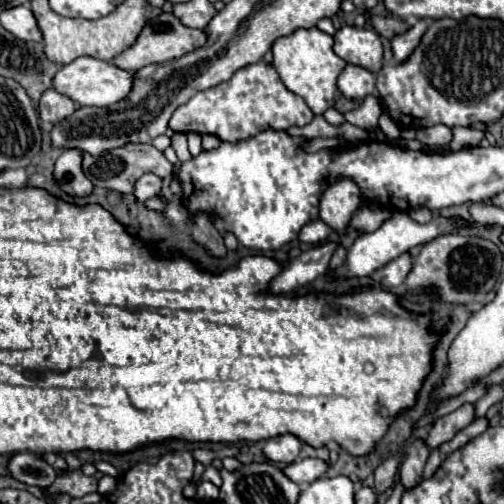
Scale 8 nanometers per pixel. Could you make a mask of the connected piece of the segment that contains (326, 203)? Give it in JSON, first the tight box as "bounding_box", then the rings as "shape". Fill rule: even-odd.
{"bounding_box":[320,180,362,234],"shape":[[[338,180],[334,188],[326,188],[320,204],[320,220],[324,220],[334,232],[346,234],[354,212],[362,206],[362,196],[352,180]]]}

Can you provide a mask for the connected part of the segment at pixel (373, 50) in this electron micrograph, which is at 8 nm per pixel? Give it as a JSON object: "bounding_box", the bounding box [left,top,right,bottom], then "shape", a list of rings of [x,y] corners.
{"bounding_box":[334,26,382,74],"shape":[[[344,26],[334,34],[334,52],[348,64],[362,66],[374,74],[382,68],[382,42],[374,30]]]}

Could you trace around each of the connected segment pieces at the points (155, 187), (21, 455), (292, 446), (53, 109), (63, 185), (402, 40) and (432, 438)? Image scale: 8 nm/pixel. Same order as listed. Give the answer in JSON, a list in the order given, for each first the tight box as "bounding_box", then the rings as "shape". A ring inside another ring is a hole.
[{"bounding_box":[132,174,162,202],"shape":[[[144,174],[144,176],[140,176],[140,178],[136,180],[132,194],[134,194],[134,198],[136,198],[138,202],[144,202],[144,200],[152,198],[154,194],[158,194],[160,188],[162,188],[162,178],[160,178],[160,176]]]},{"bounding_box":[8,452,56,490],"shape":[[[18,452],[16,456],[12,456],[12,460],[8,462],[8,474],[14,480],[40,490],[48,488],[56,478],[56,472],[48,462],[28,452]]]},{"bounding_box":[264,434,302,462],"shape":[[[294,434],[274,436],[264,444],[264,456],[272,462],[294,462],[302,448],[302,440]]]},{"bounding_box":[38,90,78,124],"shape":[[[46,90],[38,102],[40,118],[50,124],[56,124],[58,120],[70,116],[70,112],[74,112],[74,108],[78,108],[78,106],[72,100],[66,100],[66,96],[58,96],[58,92],[54,92],[54,90]]]},{"bounding_box":[52,152,94,198],"shape":[[[62,152],[54,164],[52,178],[58,180],[58,186],[68,196],[84,198],[92,194],[94,186],[82,172],[82,154],[80,152]]]},{"bounding_box":[392,20,426,64],"shape":[[[418,20],[406,34],[392,38],[392,52],[394,52],[394,60],[398,64],[408,60],[408,56],[420,44],[420,38],[424,36],[424,32],[426,32],[426,20]]]},{"bounding_box":[426,404,474,448],"shape":[[[462,404],[458,410],[438,418],[426,438],[426,444],[430,444],[430,448],[438,448],[442,442],[448,442],[458,430],[466,428],[472,420],[474,420],[474,404]]]}]

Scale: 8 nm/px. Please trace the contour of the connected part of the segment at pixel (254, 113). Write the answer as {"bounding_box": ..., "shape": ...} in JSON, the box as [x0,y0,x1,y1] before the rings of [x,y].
{"bounding_box":[168,60,312,140],"shape":[[[260,60],[234,72],[230,80],[198,92],[194,98],[182,104],[178,112],[174,112],[168,128],[182,134],[196,132],[200,136],[214,134],[220,140],[240,140],[242,136],[254,136],[254,132],[258,132],[258,128],[266,128],[266,124],[270,124],[270,128],[288,130],[292,126],[302,128],[312,118],[312,110],[300,96],[292,94],[282,84],[274,66],[270,62],[266,64],[266,60]]]}

